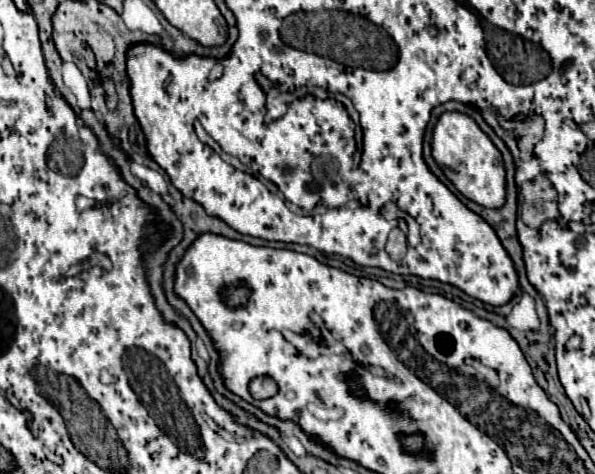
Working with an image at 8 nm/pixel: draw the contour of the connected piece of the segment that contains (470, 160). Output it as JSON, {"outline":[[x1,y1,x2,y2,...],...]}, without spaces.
{"outline":[[444,113,440,117,432,135,432,155,444,175,466,199,492,209,502,207,502,203,506,203,506,171,502,153,468,115]]}

